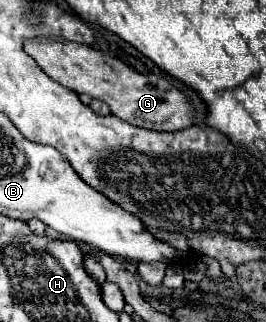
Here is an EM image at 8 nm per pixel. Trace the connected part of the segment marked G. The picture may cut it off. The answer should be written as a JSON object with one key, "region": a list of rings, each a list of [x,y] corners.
{"region":[[[27,39],[25,53],[31,55],[51,79],[75,93],[87,93],[93,99],[105,101],[115,117],[131,125],[153,131],[181,131],[193,125],[191,103],[167,79],[141,75],[117,59],[107,63],[95,47],[65,39]]]}

